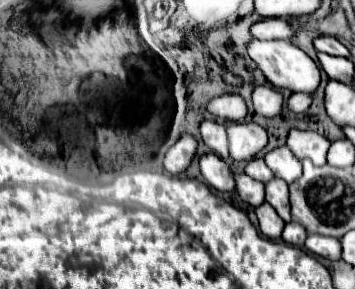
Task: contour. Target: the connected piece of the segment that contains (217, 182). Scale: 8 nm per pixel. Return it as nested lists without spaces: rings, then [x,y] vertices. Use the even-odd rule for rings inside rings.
[[[205,154],[205,156],[201,156],[199,168],[201,168],[201,174],[203,174],[205,182],[211,188],[215,188],[219,192],[233,190],[233,186],[235,186],[233,174],[231,174],[229,166],[217,154]]]

